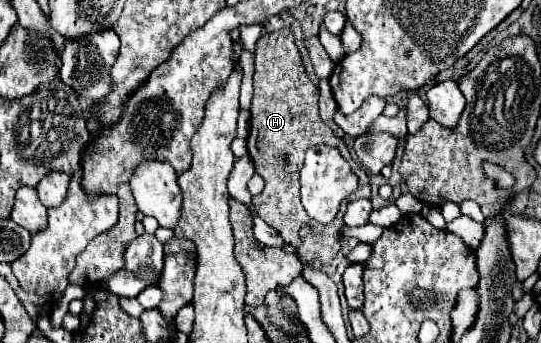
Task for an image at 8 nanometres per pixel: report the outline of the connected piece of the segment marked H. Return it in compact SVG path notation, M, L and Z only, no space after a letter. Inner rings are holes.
M289 29L265 33L255 47L255 77L253 77L253 103L251 103L251 129L249 129L249 155L255 163L255 171L265 179L265 189L253 199L255 211L259 217L277 229L277 233L283 237L285 243L295 247L295 253L313 265L327 267L337 253L341 251L341 245L345 241L345 235L341 233L343 229L343 215L345 215L345 203L341 205L341 211L337 213L335 221L329 225L319 225L309 219L307 211L303 209L299 201L299 171L303 167L303 155L307 147L311 147L315 141L325 143L325 145L335 145L343 157L351 163L351 169L355 169L359 177L359 189L351 193L353 199L371 199L371 187L369 187L369 177L361 169L357 161L351 159L351 153L345 145L343 139L335 137L333 131L321 121L319 117L319 89L311 83L307 77L303 65L301 65L301 55L295 47L293 33ZM303 225L313 225L315 227L315 237L309 235L305 239L299 237L299 229Z

